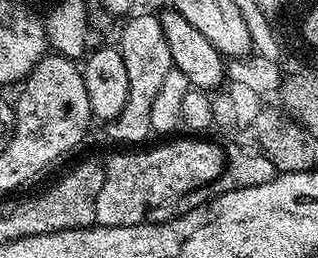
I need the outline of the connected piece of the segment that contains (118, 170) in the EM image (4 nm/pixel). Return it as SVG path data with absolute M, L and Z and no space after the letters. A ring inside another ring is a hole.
M173 140L153 144L150 150L137 148L134 154L113 154L104 159L105 179L95 203L96 225L130 226L145 221L147 212L165 203L175 203L184 193L215 181L226 166L225 151L213 154L216 141L197 146L197 154L161 154L164 150L181 150Z

